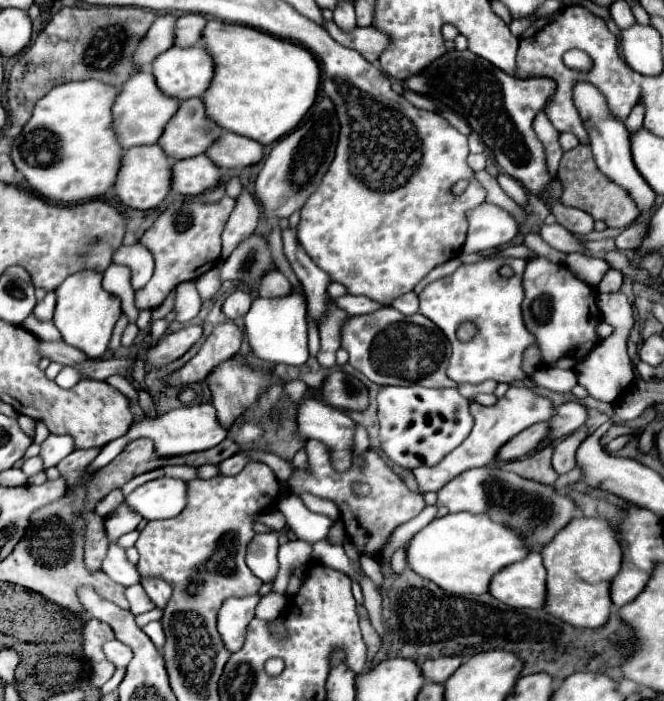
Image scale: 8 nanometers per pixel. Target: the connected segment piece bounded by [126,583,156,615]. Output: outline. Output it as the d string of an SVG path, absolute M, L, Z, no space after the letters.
M140 583L128 587L128 589L126 589L126 597L128 597L128 601L130 601L130 611L132 611L134 615L146 613L146 611L150 611L150 609L156 607L156 605L150 601L150 597L144 593L144 589L142 589Z

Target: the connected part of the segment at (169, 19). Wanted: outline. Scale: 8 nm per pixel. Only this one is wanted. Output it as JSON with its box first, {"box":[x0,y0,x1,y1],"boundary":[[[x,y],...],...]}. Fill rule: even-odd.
{"box":[134,15,176,67],"boundary":[[[160,15],[154,25],[150,27],[146,39],[142,41],[142,47],[138,47],[138,55],[134,55],[134,63],[138,63],[138,67],[146,67],[148,63],[152,63],[160,53],[164,53],[166,49],[170,49],[174,45],[174,23],[176,23],[176,15]]]}

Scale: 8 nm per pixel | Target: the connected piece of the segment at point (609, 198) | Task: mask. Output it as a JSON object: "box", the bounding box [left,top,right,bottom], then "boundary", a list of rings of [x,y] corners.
{"box":[558,143,640,225],"boundary":[[[580,143],[578,147],[566,151],[562,155],[560,167],[558,167],[558,179],[564,187],[562,193],[562,203],[566,207],[576,207],[586,211],[588,215],[592,215],[596,221],[606,221],[610,225],[614,225],[612,221],[636,221],[636,217],[640,215],[634,199],[630,197],[630,193],[624,187],[618,187],[614,181],[610,181],[594,163],[590,145]]]}

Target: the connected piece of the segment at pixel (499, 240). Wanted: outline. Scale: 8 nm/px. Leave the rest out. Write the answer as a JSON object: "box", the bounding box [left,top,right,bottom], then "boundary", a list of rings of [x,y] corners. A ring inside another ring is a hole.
{"box":[462,201,520,253],"boundary":[[[486,201],[466,211],[466,221],[470,227],[462,249],[464,253],[480,253],[478,249],[500,249],[520,233],[516,219],[506,209]]]}

